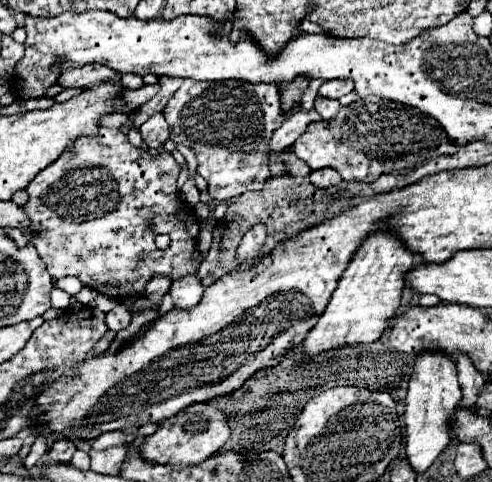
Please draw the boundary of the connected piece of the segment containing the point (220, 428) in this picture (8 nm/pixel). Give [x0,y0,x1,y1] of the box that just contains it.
[138,404,230,466]

